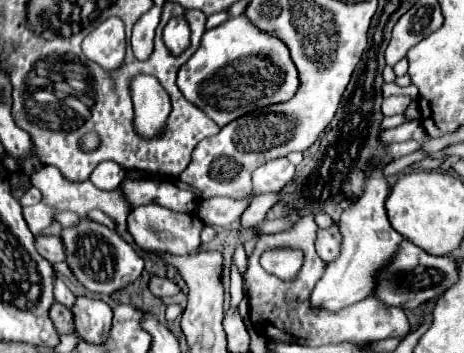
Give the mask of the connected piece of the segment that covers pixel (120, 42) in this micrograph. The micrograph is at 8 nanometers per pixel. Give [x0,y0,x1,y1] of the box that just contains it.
[83,18,125,70]

